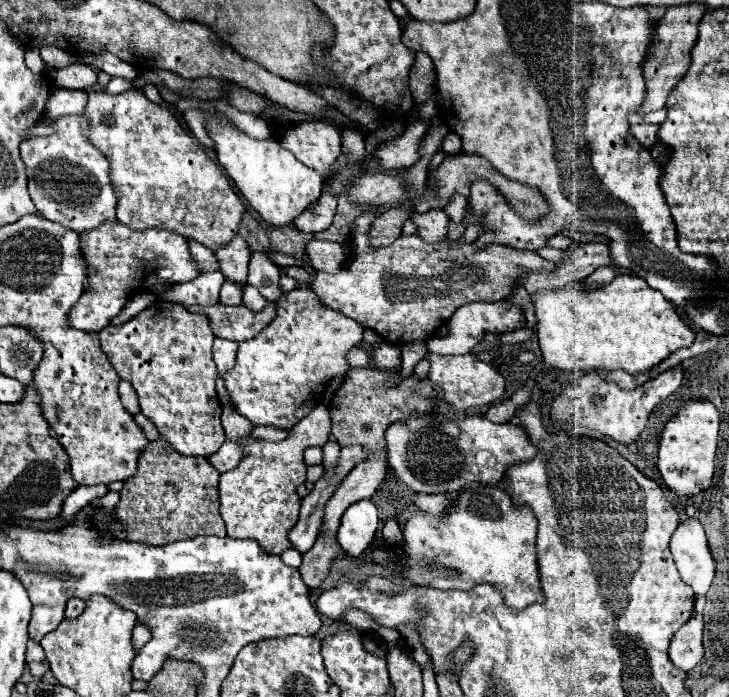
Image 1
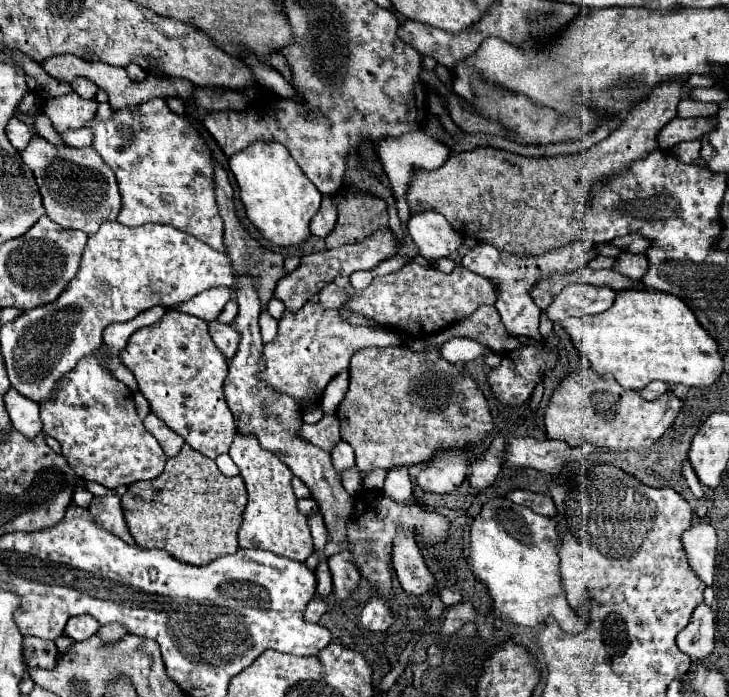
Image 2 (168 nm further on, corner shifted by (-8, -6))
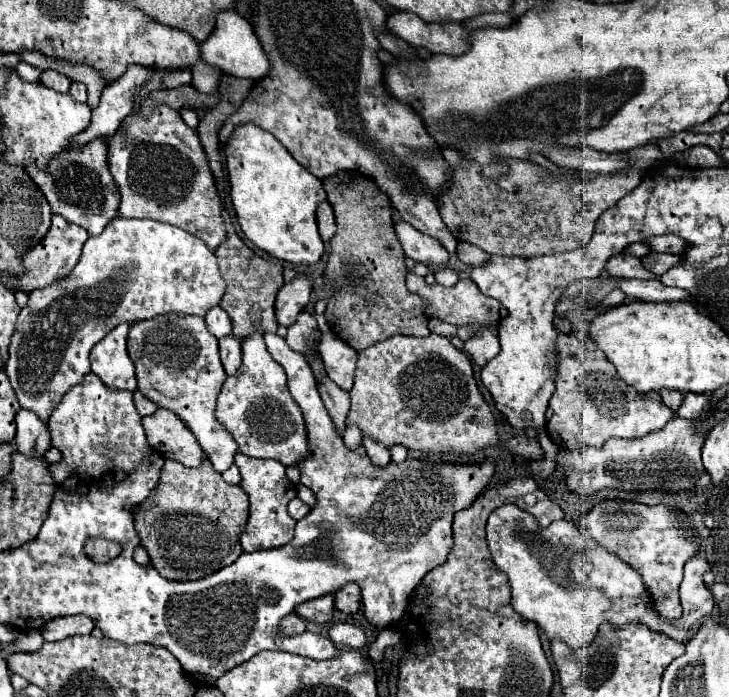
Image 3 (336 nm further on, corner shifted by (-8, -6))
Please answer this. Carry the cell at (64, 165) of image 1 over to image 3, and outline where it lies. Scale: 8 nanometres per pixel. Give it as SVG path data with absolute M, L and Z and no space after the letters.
M96 139L90 145L84 145L80 149L68 149L60 155L56 155L46 169L38 169L36 165L26 167L32 181L40 187L40 191L46 195L52 213L62 215L66 221L76 223L84 227L90 235L100 235L104 227L116 217L120 193L112 179L112 173L106 163L106 145L104 141Z

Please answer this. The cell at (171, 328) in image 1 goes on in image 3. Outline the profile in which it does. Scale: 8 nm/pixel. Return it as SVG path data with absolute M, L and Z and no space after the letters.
M168 313L168 317L138 321L128 331L128 355L136 367L138 391L158 407L174 411L190 427L218 473L230 469L238 445L214 417L216 397L226 373L218 357L218 339L210 335L204 319Z

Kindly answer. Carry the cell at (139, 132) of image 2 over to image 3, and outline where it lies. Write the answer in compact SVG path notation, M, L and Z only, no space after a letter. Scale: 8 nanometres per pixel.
M158 105L150 117L130 113L120 123L120 129L108 139L108 165L122 195L120 213L124 217L148 217L162 223L172 223L202 239L212 251L226 241L226 225L222 219L222 201L216 189L216 179L212 177L212 169L198 133L182 121L178 111L168 105Z

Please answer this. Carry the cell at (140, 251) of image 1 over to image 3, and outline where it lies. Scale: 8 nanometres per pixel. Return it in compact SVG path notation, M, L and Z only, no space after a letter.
M116 217L100 235L88 237L82 257L70 275L56 281L54 285L34 289L30 293L28 305L20 311L16 331L12 335L10 359L6 363L8 381L16 391L20 405L36 413L46 423L52 415L52 409L56 409L56 405L62 401L62 395L68 393L72 385L78 385L84 375L88 375L90 349L116 325L152 319L162 313L186 313L204 317L212 307L220 303L224 291L226 283L220 275L214 251L210 251L198 237L180 227L154 219Z

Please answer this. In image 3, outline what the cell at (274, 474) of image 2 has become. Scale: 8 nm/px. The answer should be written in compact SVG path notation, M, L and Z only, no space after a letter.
M236 453L236 465L242 473L242 489L250 497L250 517L246 531L240 537L242 549L246 553L260 549L274 549L286 545L294 537L296 521L288 515L288 503L296 497L296 485L288 481L286 469L276 459L252 459L242 453Z

